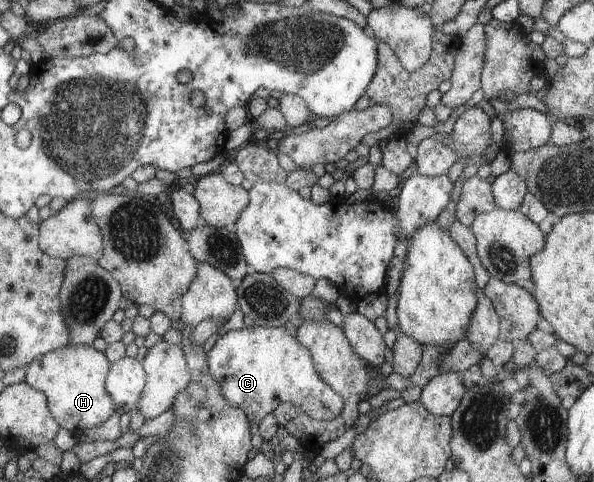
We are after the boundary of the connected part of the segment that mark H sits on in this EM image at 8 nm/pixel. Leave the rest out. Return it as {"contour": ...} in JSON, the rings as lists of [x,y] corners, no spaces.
{"contour":[[[67,346],[49,352],[30,363],[24,383],[43,392],[54,416],[64,429],[75,434],[75,430],[85,430],[100,426],[113,414],[113,400],[106,389],[109,360],[94,346]]]}

